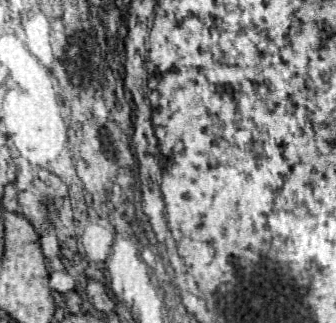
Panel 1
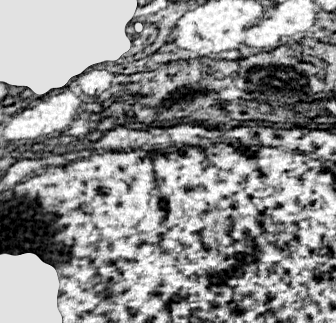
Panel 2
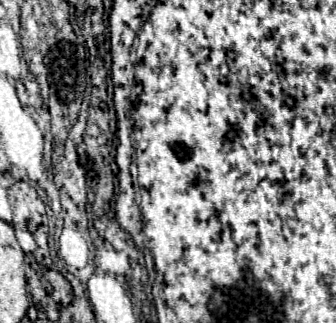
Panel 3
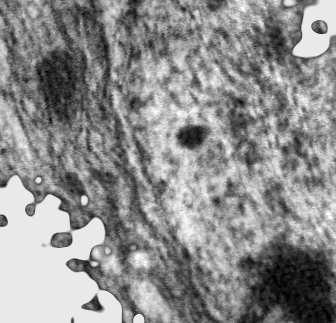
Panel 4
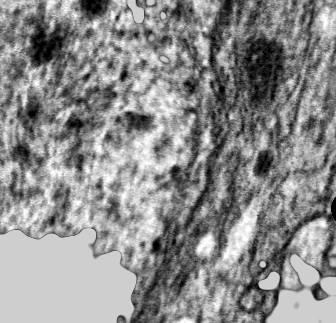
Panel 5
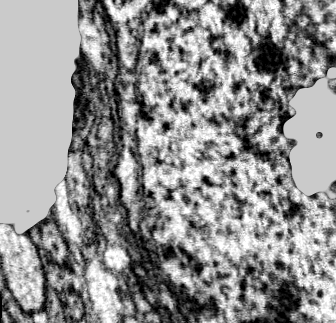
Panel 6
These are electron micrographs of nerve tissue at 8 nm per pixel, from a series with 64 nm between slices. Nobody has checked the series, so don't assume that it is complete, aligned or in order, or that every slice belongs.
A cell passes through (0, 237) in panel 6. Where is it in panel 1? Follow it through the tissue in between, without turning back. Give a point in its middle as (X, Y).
(22, 289)

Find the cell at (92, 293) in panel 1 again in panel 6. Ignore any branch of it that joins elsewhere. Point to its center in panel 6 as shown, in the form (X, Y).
(53, 243)

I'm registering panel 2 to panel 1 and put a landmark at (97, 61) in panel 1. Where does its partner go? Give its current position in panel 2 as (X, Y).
(277, 101)

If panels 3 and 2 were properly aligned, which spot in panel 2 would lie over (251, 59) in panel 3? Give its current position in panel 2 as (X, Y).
(280, 266)

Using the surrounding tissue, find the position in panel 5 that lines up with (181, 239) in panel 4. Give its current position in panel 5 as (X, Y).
(158, 231)

